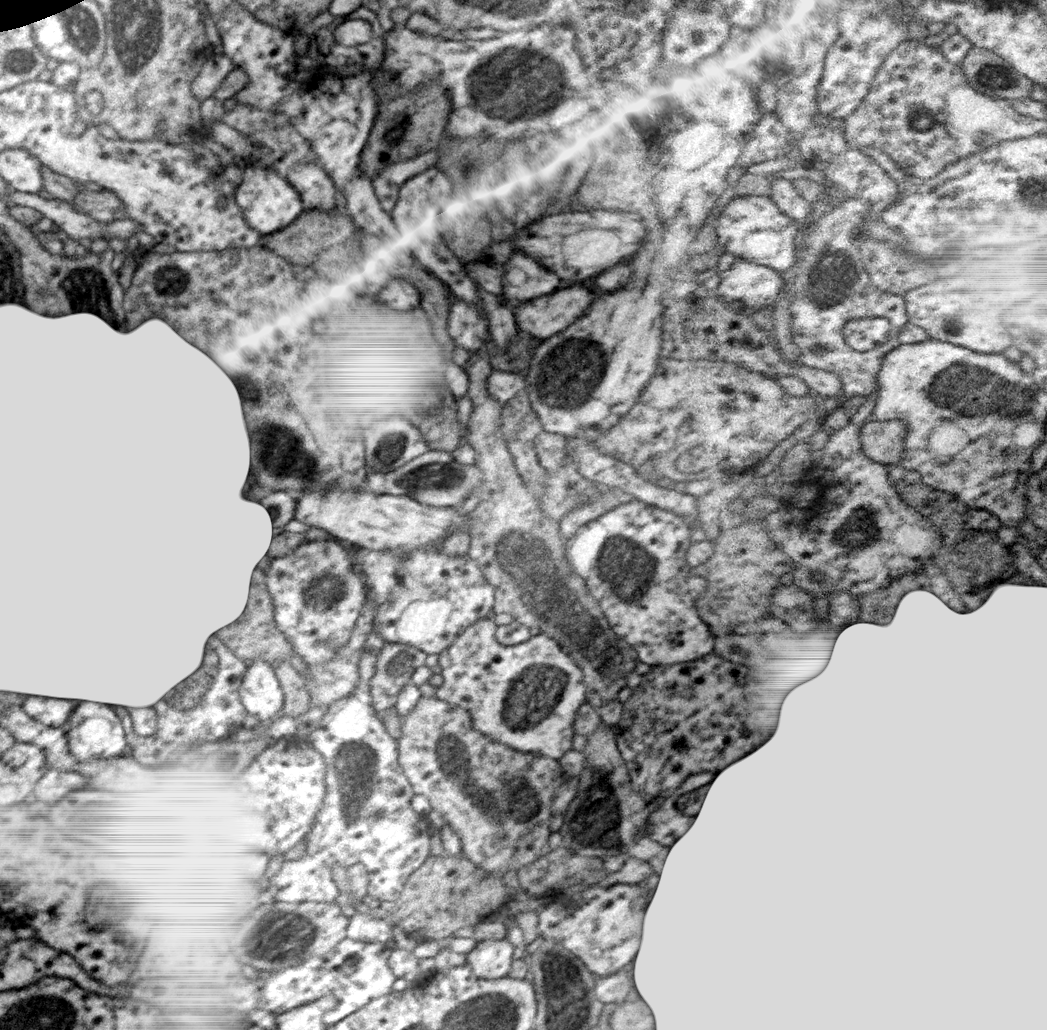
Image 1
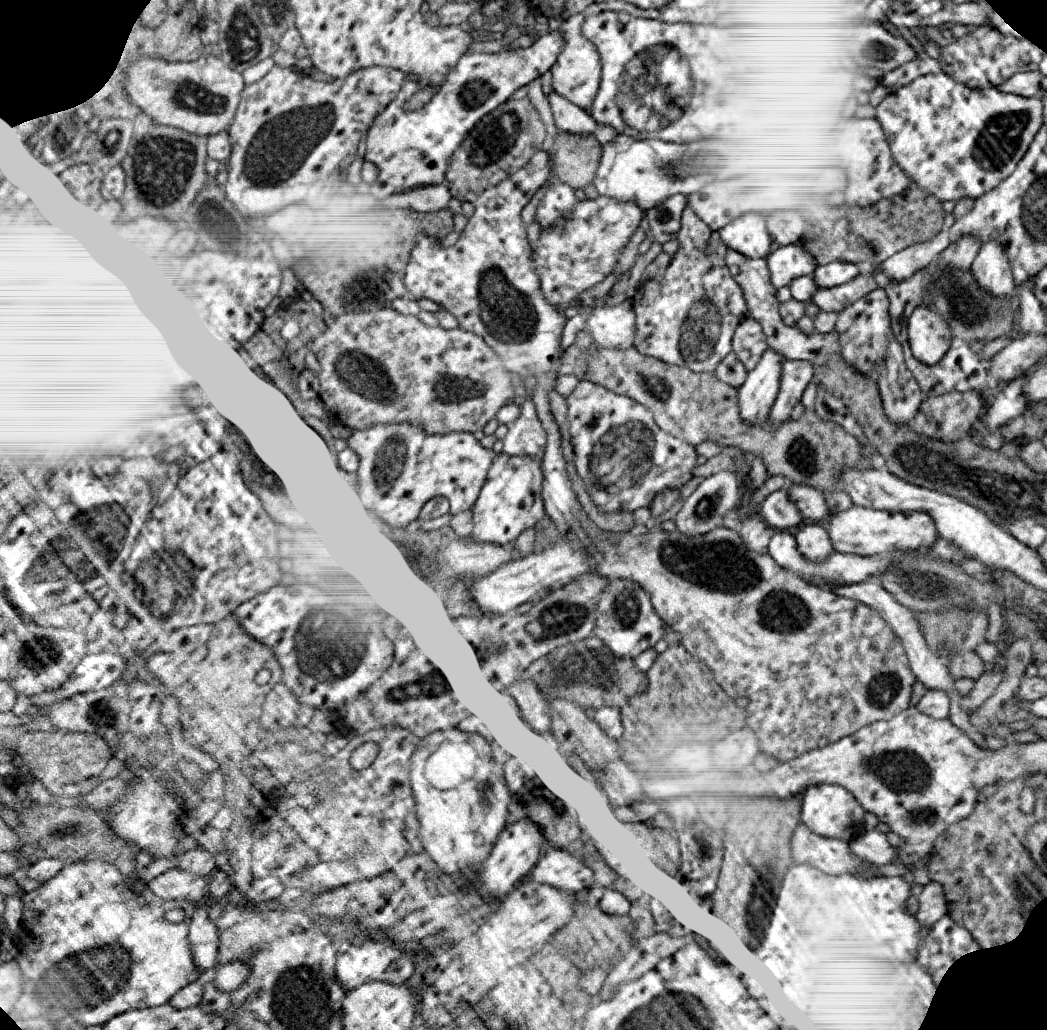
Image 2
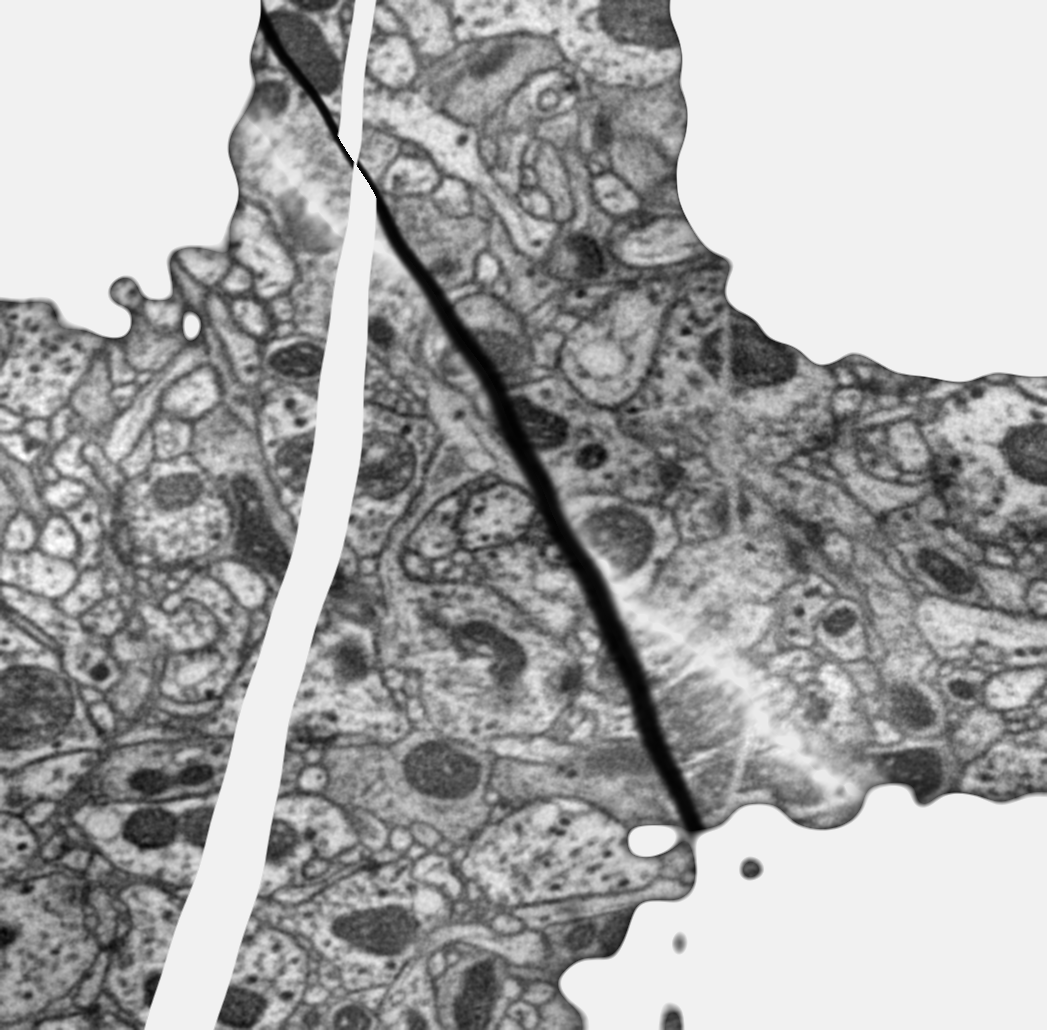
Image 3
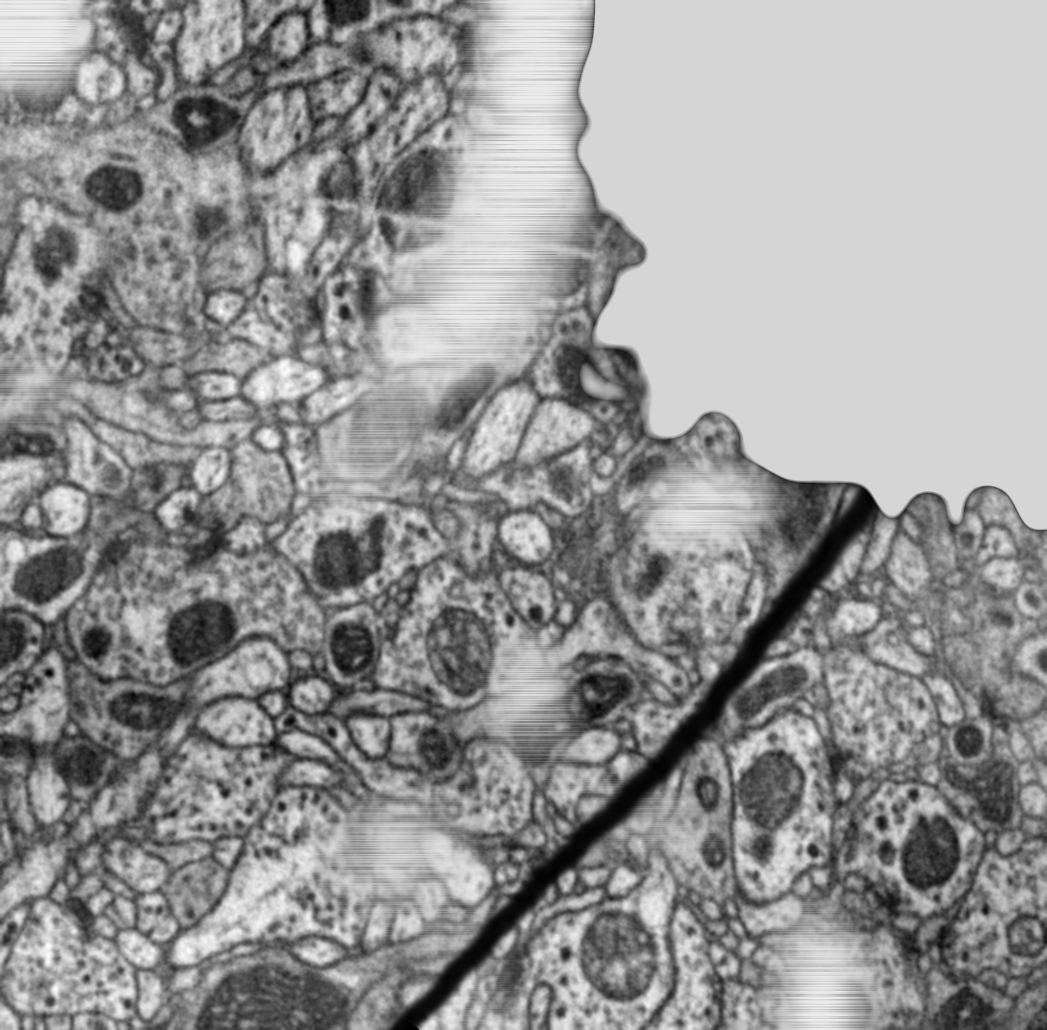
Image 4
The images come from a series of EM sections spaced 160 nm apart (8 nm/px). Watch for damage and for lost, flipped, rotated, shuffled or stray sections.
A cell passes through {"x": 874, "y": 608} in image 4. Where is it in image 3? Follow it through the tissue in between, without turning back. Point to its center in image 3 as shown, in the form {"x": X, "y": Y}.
{"x": 436, "y": 869}

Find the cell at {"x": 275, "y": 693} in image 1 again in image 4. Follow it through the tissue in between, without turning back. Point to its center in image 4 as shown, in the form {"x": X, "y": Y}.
{"x": 595, "y": 745}

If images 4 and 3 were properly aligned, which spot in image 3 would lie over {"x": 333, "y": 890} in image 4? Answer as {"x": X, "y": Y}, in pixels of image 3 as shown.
{"x": 48, "y": 376}

